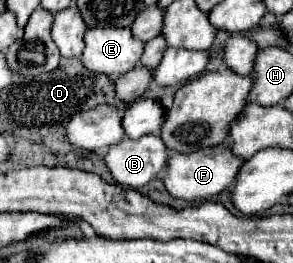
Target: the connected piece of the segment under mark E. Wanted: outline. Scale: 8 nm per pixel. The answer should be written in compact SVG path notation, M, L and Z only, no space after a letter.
M88 29L84 33L84 53L82 65L92 73L108 75L112 81L118 79L122 73L134 69L138 65L138 57L142 55L142 41L134 41L130 29Z

